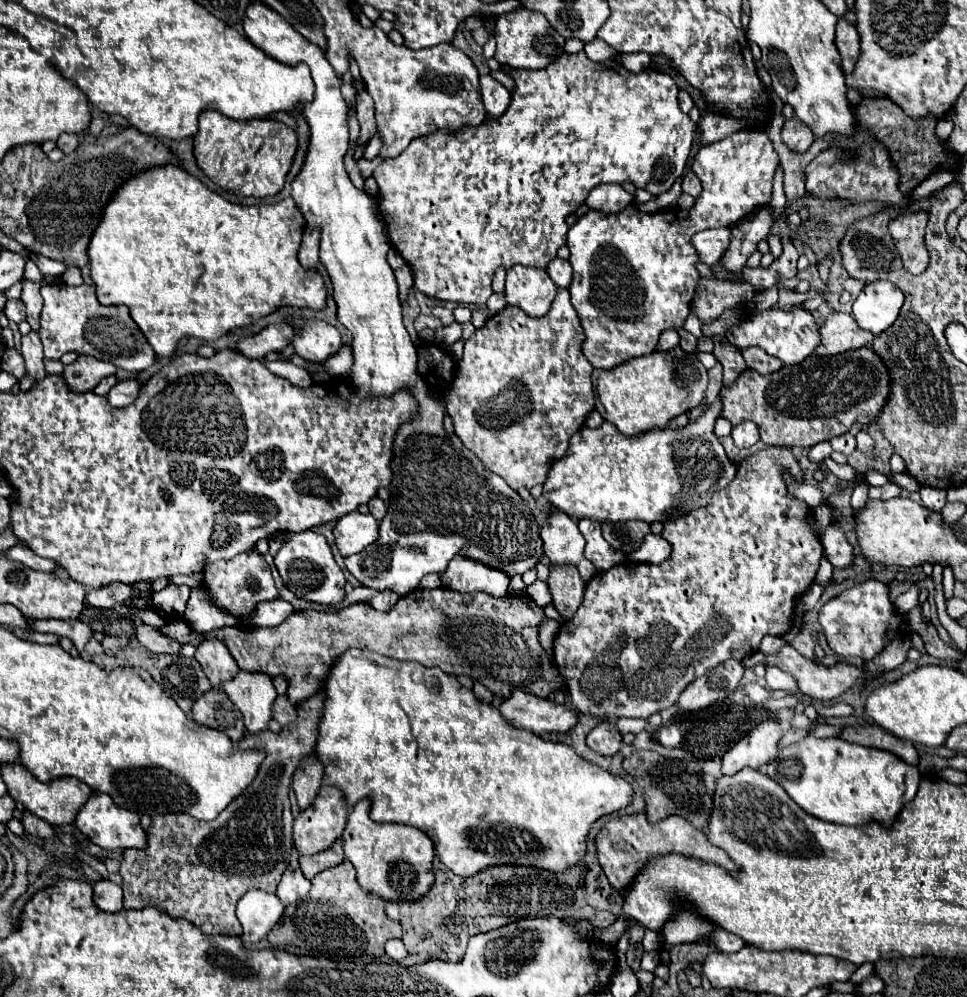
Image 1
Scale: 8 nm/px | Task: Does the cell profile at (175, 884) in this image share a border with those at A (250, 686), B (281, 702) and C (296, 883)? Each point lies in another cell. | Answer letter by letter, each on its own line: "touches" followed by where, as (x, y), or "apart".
A: touches (256, 731)
B: touches (295, 718)
C: touches (286, 867)

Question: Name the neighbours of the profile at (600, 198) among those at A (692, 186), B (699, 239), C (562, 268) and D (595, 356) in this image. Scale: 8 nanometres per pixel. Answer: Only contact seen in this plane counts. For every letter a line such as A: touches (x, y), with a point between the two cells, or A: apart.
A: apart
B: apart
C: apart
D: touches (609, 212)

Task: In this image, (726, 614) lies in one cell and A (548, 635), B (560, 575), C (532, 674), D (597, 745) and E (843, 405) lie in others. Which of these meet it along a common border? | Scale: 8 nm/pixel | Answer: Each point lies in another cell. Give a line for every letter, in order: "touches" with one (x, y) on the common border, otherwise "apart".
A: touches (554, 639)
B: touches (579, 606)
C: touches (559, 670)
D: touches (608, 720)
E: touches (779, 445)

